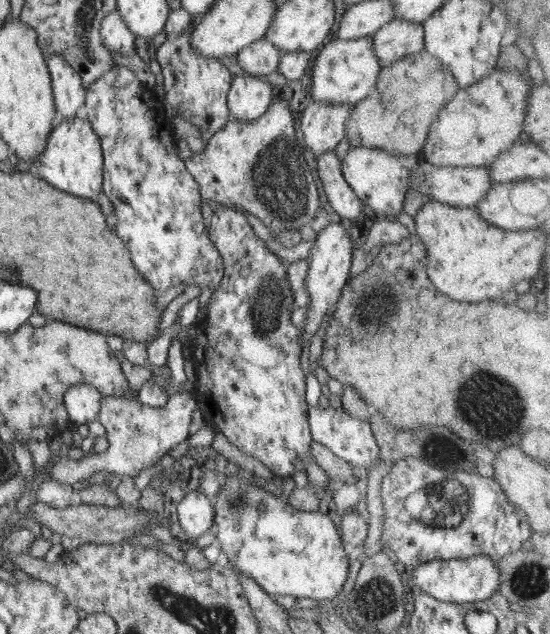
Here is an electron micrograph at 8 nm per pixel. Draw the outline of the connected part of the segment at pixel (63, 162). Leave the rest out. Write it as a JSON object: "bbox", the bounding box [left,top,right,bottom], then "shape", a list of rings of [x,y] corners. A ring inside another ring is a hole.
{"bbox":[31,118,104,202],"shape":[[[81,118],[63,121],[47,138],[47,146],[31,166],[44,182],[72,196],[97,202],[103,189],[104,156],[100,138],[92,130],[89,120]]]}

